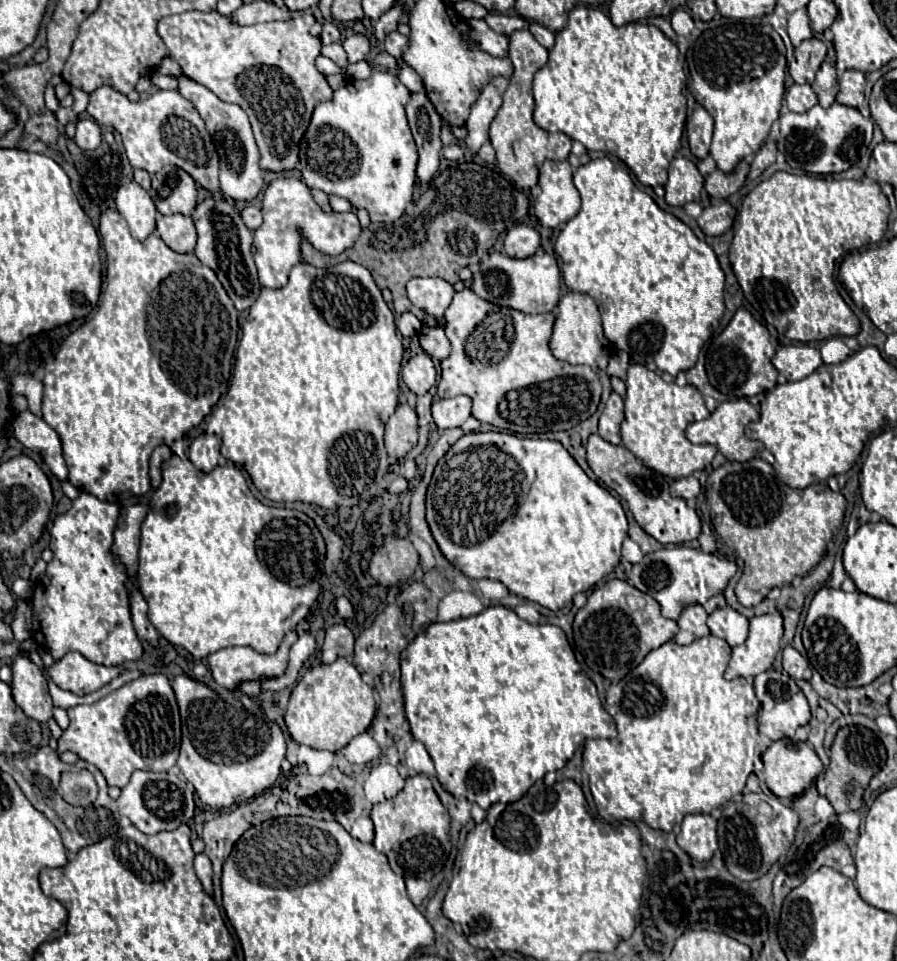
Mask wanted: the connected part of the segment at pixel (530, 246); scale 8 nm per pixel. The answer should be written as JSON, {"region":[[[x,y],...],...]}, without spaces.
{"region":[[[520,224],[508,230],[504,238],[504,252],[512,258],[528,258],[540,246],[540,234],[532,226]]]}

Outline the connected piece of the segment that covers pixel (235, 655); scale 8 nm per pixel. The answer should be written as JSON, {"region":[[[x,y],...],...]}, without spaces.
{"region":[[[290,630],[284,636],[278,652],[272,656],[258,654],[252,648],[224,648],[210,654],[206,660],[214,680],[222,688],[234,690],[248,680],[268,680],[282,676],[288,666],[288,650],[296,638],[296,632]]]}

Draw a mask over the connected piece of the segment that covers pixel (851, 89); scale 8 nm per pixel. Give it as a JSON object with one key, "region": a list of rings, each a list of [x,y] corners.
{"region":[[[846,70],[840,78],[838,102],[846,106],[860,106],[864,98],[864,74],[858,70]]]}

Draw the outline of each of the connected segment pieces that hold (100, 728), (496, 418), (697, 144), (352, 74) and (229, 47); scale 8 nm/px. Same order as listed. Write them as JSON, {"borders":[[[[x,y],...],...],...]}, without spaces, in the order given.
{"borders":[[[[150,674],[142,676],[138,680],[132,680],[124,684],[120,690],[104,696],[102,700],[94,704],[80,704],[74,708],[68,708],[70,726],[62,732],[58,738],[58,754],[60,752],[74,752],[78,758],[94,764],[106,778],[108,786],[124,788],[130,780],[130,774],[134,770],[150,770],[150,772],[168,772],[180,752],[180,716],[178,716],[178,704],[174,698],[174,690],[170,686],[170,680],[164,674]]],[[[464,288],[462,292],[454,294],[454,300],[444,316],[446,336],[452,344],[452,354],[442,360],[438,396],[466,394],[472,398],[474,418],[518,436],[570,430],[596,412],[602,394],[598,374],[590,366],[572,366],[552,356],[548,342],[554,326],[554,316],[550,312],[522,314],[512,308],[490,304],[478,298],[472,288]]],[[[696,106],[692,118],[686,124],[686,134],[688,134],[690,150],[698,160],[702,160],[702,158],[706,158],[710,154],[712,126],[714,126],[712,116],[702,106]]],[[[360,60],[360,62],[350,64],[350,66],[346,68],[346,76],[348,76],[348,78],[354,78],[354,80],[368,78],[370,74],[372,74],[372,68],[368,66],[368,62],[366,62],[366,60]]],[[[216,10],[166,16],[158,24],[158,34],[168,46],[170,58],[182,66],[188,78],[246,110],[260,148],[262,170],[296,168],[298,138],[304,136],[314,106],[332,98],[332,88],[314,64],[322,50],[322,40],[308,32],[314,22],[310,12],[296,12],[294,18],[284,22],[242,26],[242,38],[240,26]]]]}

